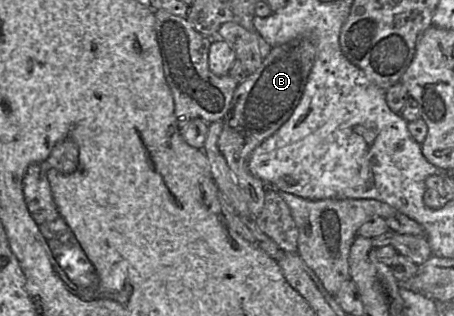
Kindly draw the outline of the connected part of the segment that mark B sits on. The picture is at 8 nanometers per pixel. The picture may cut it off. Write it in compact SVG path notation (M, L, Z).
M297 38L272 47L260 67L237 85L228 113L223 119L218 148L244 194L253 218L263 208L267 186L251 174L247 166L248 159L253 150L273 135L292 115L302 97L315 54L315 45L308 38Z

